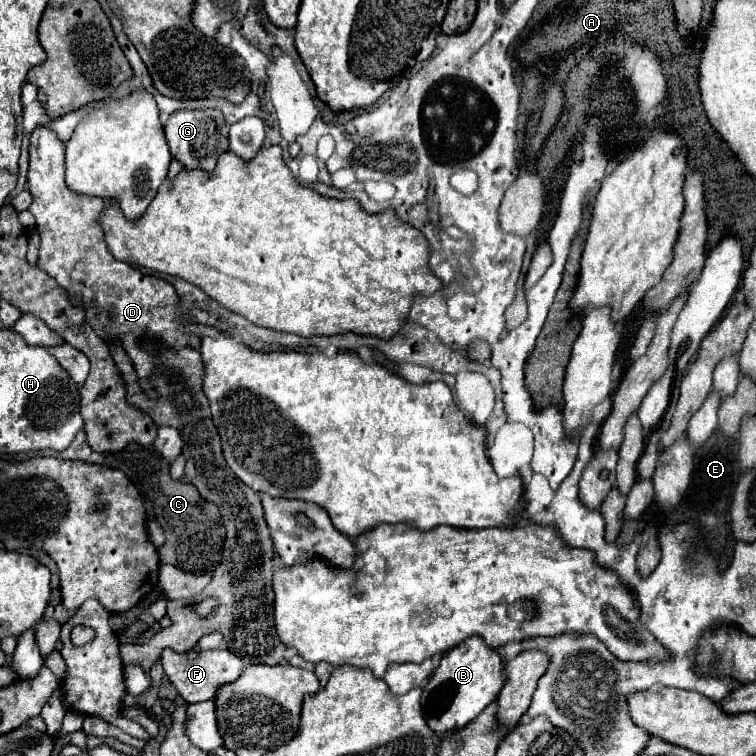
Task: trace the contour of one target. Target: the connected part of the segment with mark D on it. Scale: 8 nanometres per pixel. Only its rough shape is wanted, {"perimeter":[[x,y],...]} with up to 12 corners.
{"perimeter":[[31,133],[39,269],[81,293],[93,331],[189,345],[173,287],[109,253],[105,203],[67,187],[65,143]]}

